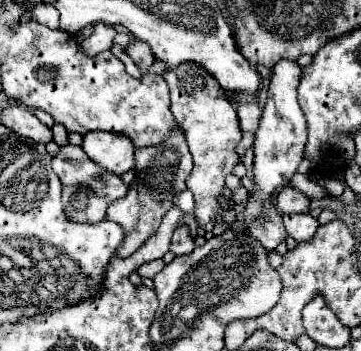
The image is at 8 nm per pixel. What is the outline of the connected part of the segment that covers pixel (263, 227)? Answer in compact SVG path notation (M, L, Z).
M279 61L273 67L273 77L267 89L267 103L263 107L263 117L255 133L253 191L247 193L247 201L243 207L243 225L245 225L243 229L249 237L257 239L267 251L275 251L275 247L283 243L287 237L281 213L273 203L275 193L281 191L291 181L291 177L297 173L299 163L305 157L303 151L307 143L307 125L303 111L297 103L299 79L301 79L301 67L295 61Z

